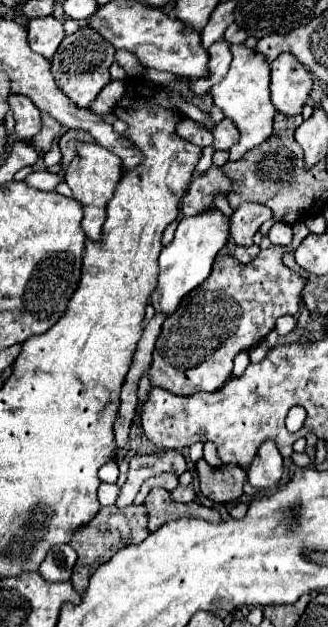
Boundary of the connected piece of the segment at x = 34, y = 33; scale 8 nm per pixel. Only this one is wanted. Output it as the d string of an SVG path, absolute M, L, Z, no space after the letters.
M37 17L29 21L29 45L35 53L43 55L45 59L51 59L53 53L57 51L59 43L65 37L63 23L57 21L55 17Z

